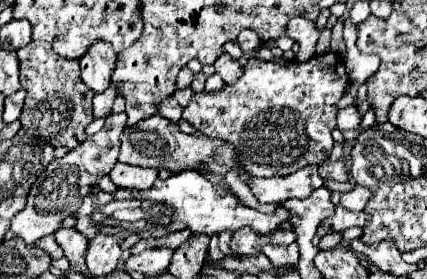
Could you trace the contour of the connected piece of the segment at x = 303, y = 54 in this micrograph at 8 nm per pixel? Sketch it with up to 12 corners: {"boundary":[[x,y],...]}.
{"boundary":[[290,18],[286,36],[298,42],[296,60],[310,60],[320,32],[312,20]]}

